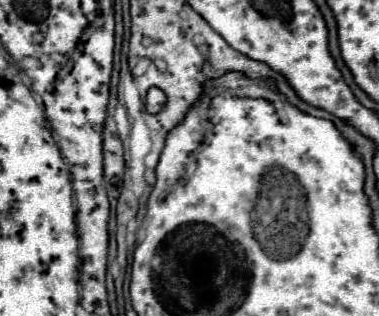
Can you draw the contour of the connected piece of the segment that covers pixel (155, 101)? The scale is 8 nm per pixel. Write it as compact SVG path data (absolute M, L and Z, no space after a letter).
M151 87L149 93L147 93L147 99L145 99L145 109L149 113L159 113L165 107L165 101L167 101L165 93L157 87Z

